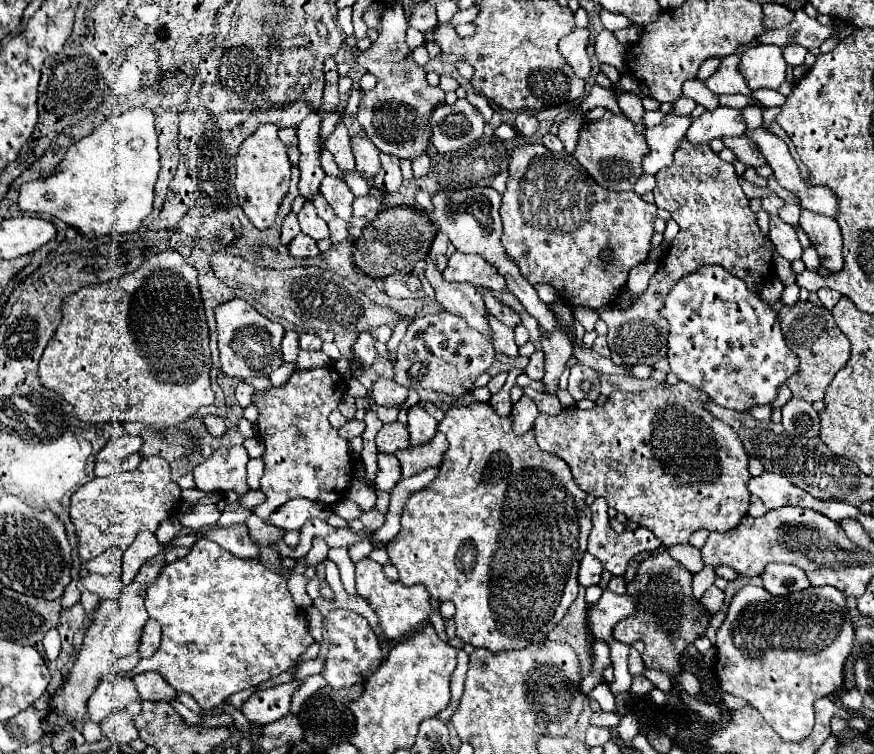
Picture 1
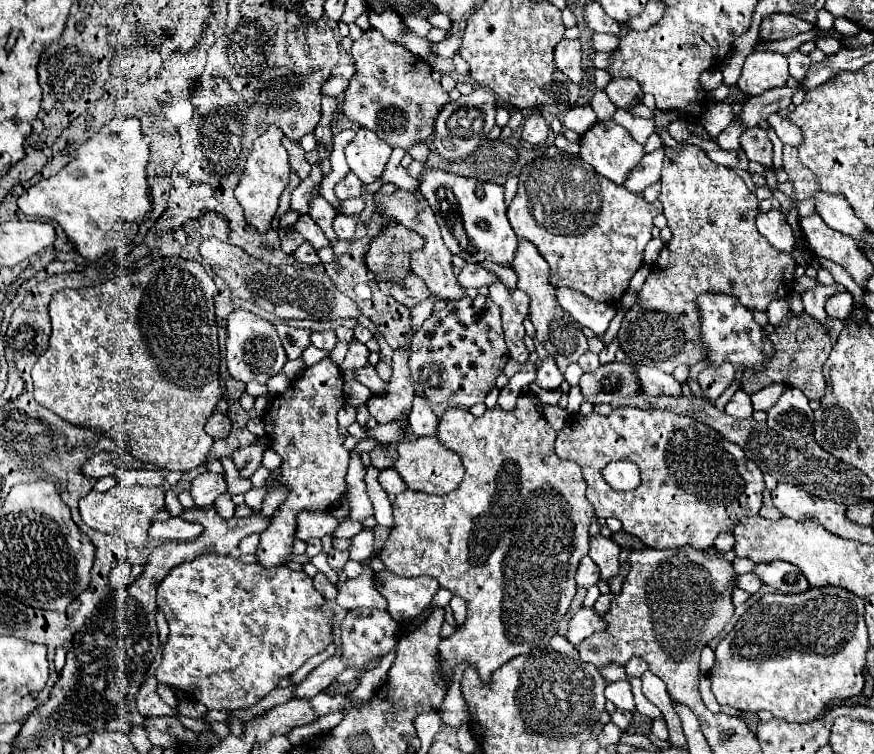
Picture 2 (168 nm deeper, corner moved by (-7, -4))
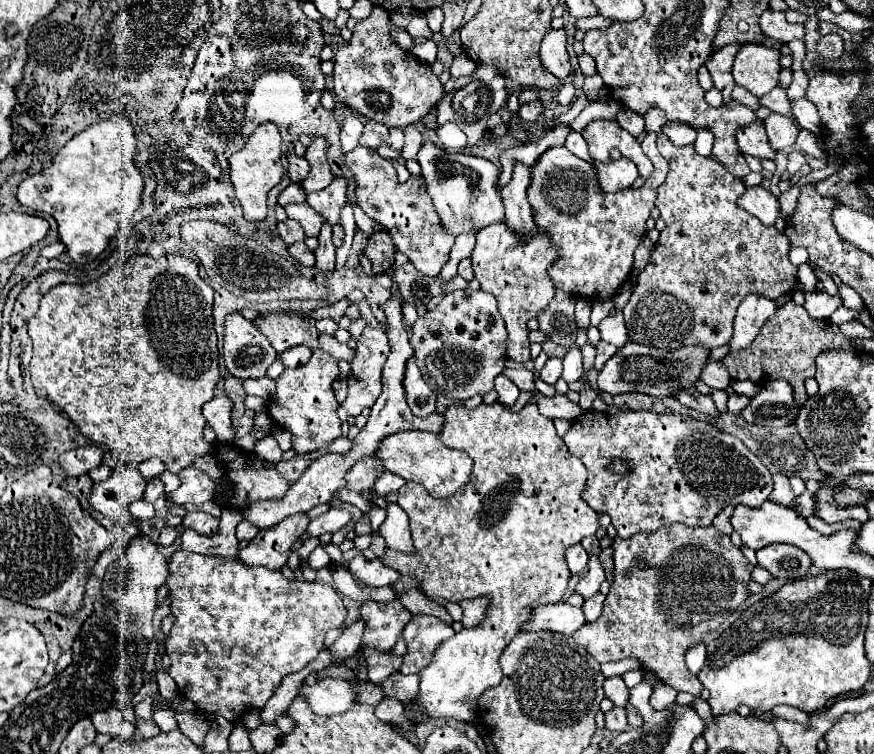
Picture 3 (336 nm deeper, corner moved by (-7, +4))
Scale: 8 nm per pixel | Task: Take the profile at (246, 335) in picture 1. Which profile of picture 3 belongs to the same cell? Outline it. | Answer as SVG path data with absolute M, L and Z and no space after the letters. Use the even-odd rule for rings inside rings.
M231 313L225 319L223 361L231 375L241 379L265 377L267 367L277 359L271 341L241 313Z

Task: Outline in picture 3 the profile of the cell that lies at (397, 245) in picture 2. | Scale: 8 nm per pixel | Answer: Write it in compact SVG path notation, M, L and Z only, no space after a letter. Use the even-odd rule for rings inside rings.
M387 231L373 233L367 239L367 247L363 253L371 261L375 275L389 273L395 265L395 243L393 243L391 235L387 235Z

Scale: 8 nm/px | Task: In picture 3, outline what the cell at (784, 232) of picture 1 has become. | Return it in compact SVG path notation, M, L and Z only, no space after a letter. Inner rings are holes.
M749 187L739 197L739 205L745 211L749 211L751 215L755 215L767 227L775 225L777 217L781 215L781 203L779 203L779 199L771 191L765 191L763 187Z

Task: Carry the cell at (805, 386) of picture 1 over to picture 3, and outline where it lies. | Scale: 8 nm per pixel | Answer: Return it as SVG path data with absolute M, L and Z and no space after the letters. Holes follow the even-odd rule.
M787 301L761 327L751 347L745 347L743 351L739 351L739 355L727 355L725 365L735 381L749 379L755 383L767 383L771 379L787 379L795 387L795 399L803 403L807 399L805 381L815 375L815 357L821 351L831 349L831 343L833 331L829 329L829 323L825 319L813 319L801 305Z

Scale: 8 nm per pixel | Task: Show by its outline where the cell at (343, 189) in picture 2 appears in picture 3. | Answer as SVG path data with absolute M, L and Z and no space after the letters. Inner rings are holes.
M335 175L331 185L325 187L323 191L317 191L317 193L309 195L307 203L321 217L325 217L331 225L339 223L339 209L347 203L347 179Z

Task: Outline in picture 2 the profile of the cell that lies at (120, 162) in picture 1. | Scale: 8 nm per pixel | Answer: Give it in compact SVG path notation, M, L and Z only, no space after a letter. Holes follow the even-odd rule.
M135 117L113 119L99 133L87 139L75 159L57 175L41 179L19 197L19 209L29 217L47 217L61 225L75 251L97 261L119 241L133 239L141 221L151 211L149 183L145 165L149 161L149 145Z

